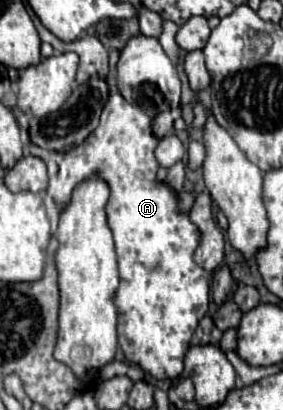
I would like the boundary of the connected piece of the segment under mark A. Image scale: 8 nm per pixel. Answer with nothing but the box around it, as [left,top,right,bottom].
[30,90,212,380]

